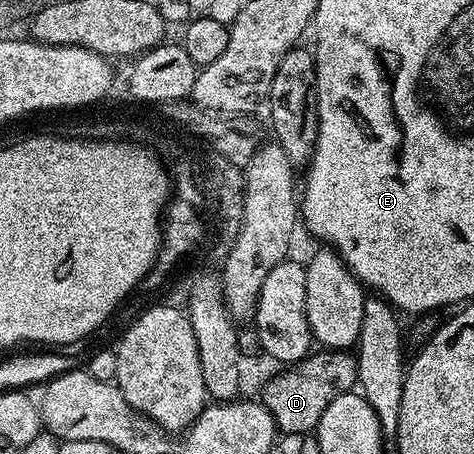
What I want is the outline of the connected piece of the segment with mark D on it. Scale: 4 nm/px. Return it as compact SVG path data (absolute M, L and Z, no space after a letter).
M320 349L300 362L288 365L280 374L275 374L263 386L261 401L271 413L276 431L307 436L321 420L321 412L329 408L337 396L354 391L359 373L354 353L345 350Z

